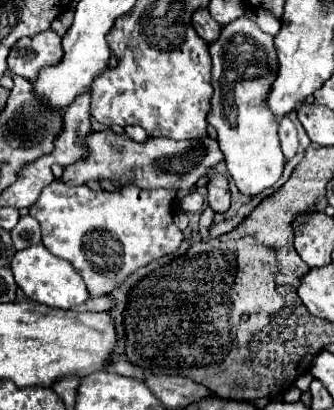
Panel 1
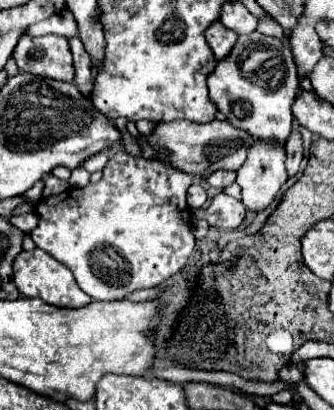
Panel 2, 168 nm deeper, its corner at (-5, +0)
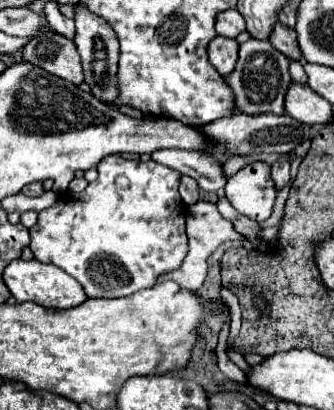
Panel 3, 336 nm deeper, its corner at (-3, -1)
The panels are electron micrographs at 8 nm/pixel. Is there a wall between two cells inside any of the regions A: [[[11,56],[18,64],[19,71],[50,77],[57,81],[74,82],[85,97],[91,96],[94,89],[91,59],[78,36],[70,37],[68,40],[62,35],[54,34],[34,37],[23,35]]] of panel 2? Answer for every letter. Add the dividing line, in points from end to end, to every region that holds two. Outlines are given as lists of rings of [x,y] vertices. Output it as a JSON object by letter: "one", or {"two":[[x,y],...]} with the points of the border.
{"A":{"two":[[69,40],[74,70],[73,81]]}}

